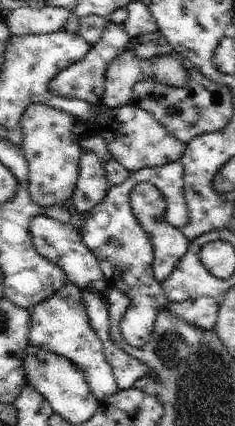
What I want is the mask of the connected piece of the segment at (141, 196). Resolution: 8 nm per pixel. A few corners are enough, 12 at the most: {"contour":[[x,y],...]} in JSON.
{"contour":[[141,182],[131,191],[131,209],[151,235],[153,275],[172,277],[190,241],[165,221],[157,186]]}

